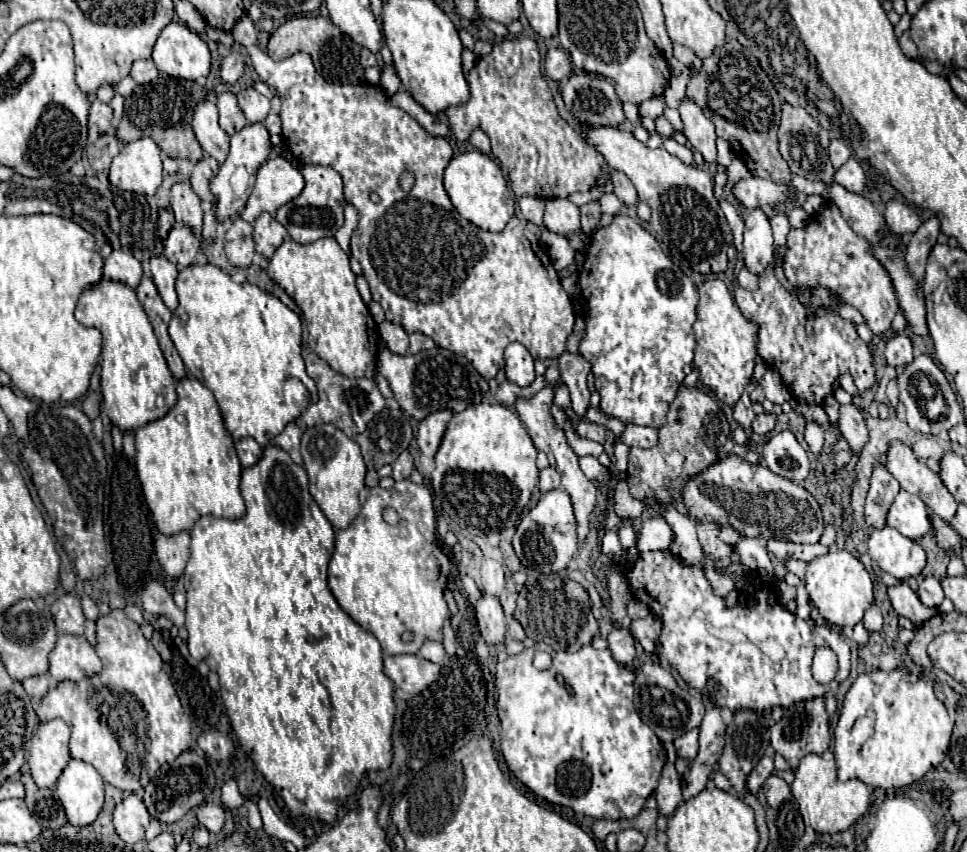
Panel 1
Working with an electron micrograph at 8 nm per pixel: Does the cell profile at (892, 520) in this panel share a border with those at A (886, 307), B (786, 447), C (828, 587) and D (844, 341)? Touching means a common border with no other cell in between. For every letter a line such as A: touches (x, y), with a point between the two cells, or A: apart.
A: apart
B: apart
C: apart
D: apart

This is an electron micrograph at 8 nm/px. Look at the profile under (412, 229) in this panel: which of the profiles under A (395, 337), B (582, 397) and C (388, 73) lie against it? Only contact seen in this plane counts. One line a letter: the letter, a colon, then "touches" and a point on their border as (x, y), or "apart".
A: touches (399, 325)
B: touches (559, 354)
C: touches (383, 91)

